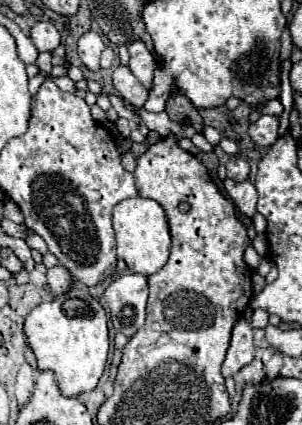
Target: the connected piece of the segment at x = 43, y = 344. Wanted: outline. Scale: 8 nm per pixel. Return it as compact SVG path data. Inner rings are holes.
M70 289L66 299L54 299L50 303L38 305L28 319L24 321L24 331L28 345L32 347L38 367L50 369L56 375L58 387L64 397L76 397L78 393L92 391L102 377L106 355L110 347L108 339L108 319L98 301L94 301L82 289ZM66 299L80 299L82 301L82 315L68 315L64 309Z

